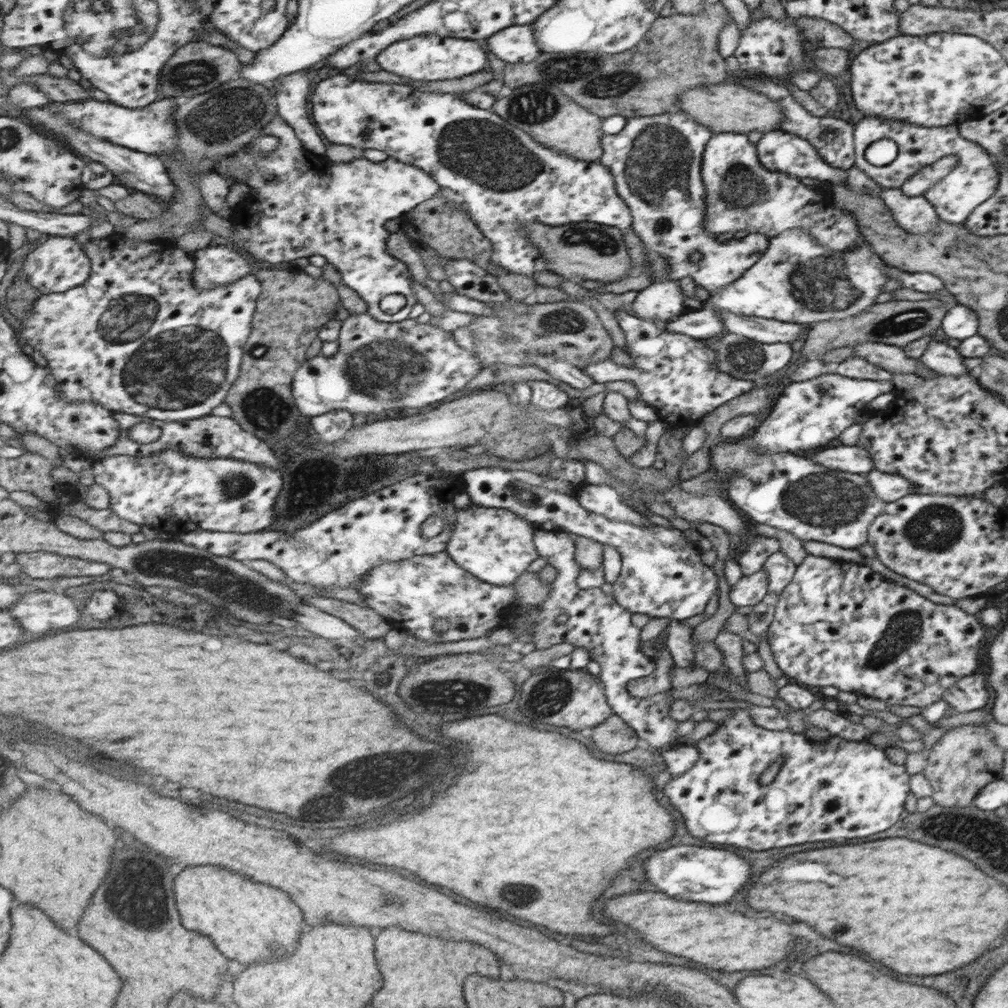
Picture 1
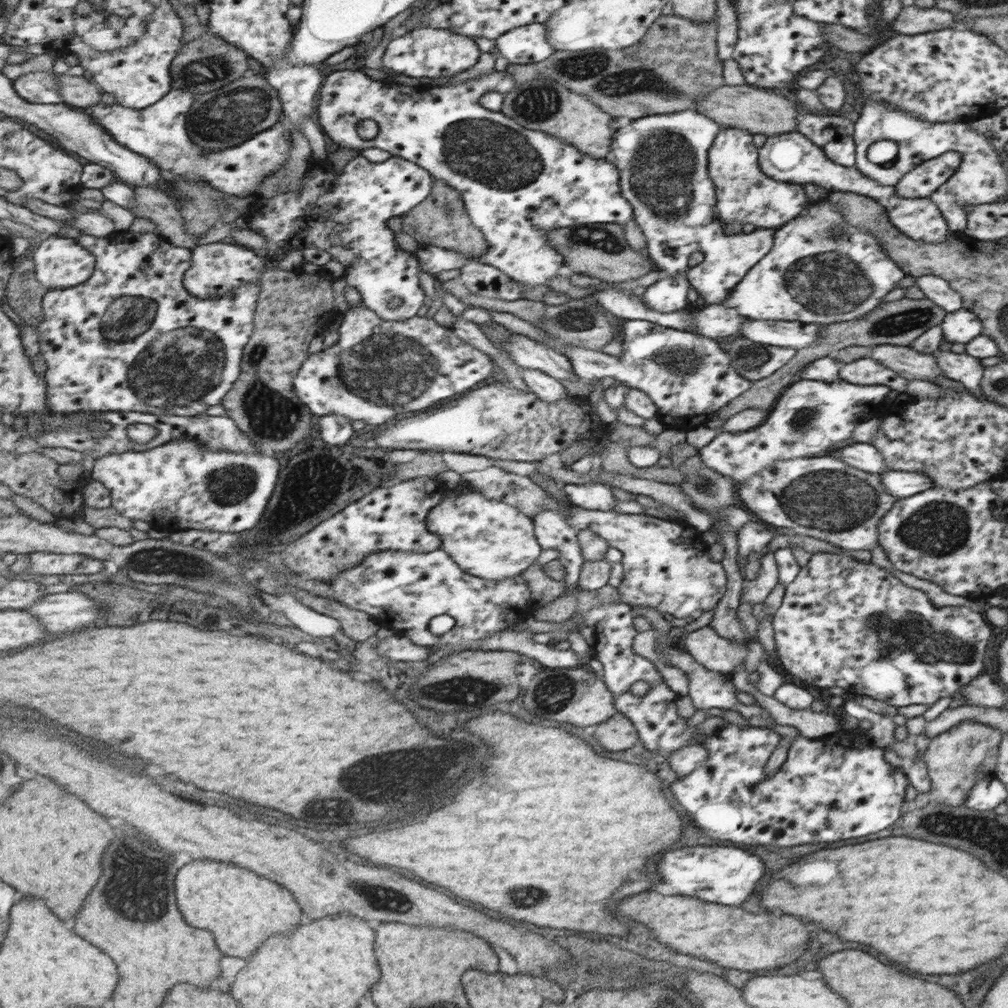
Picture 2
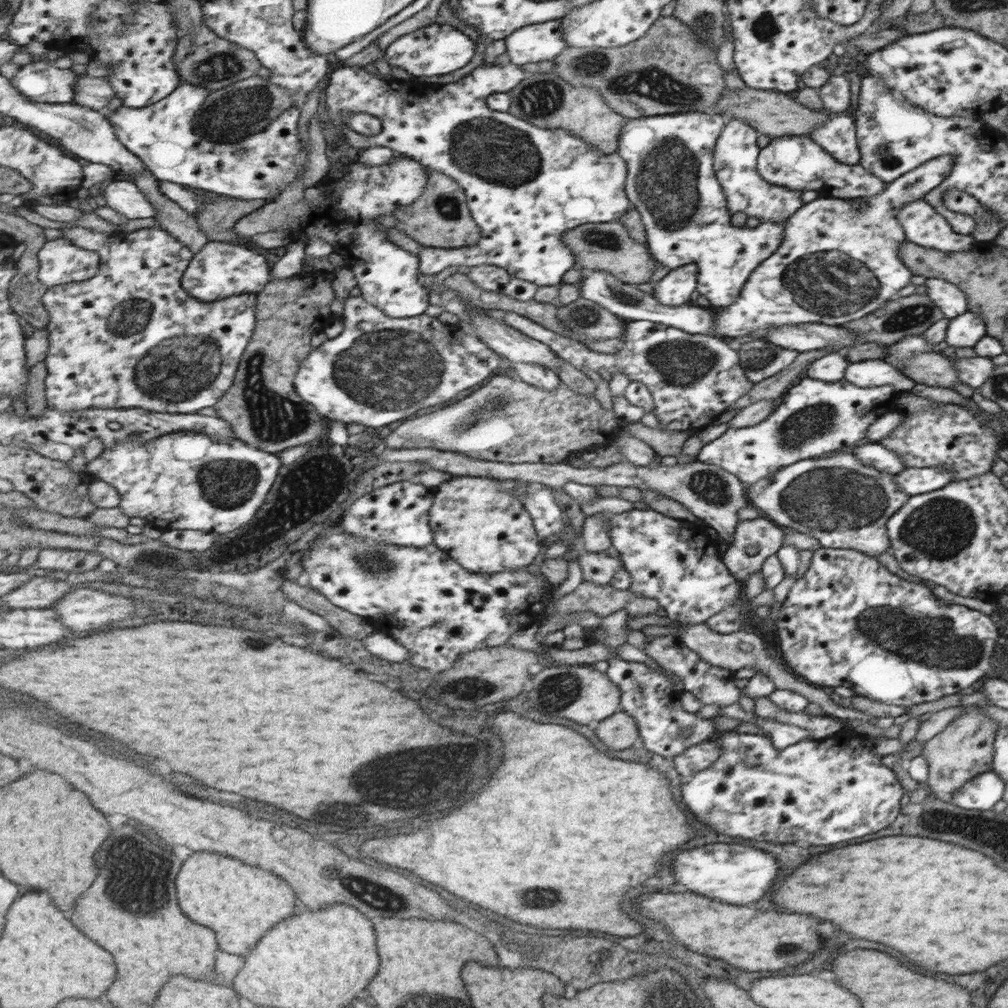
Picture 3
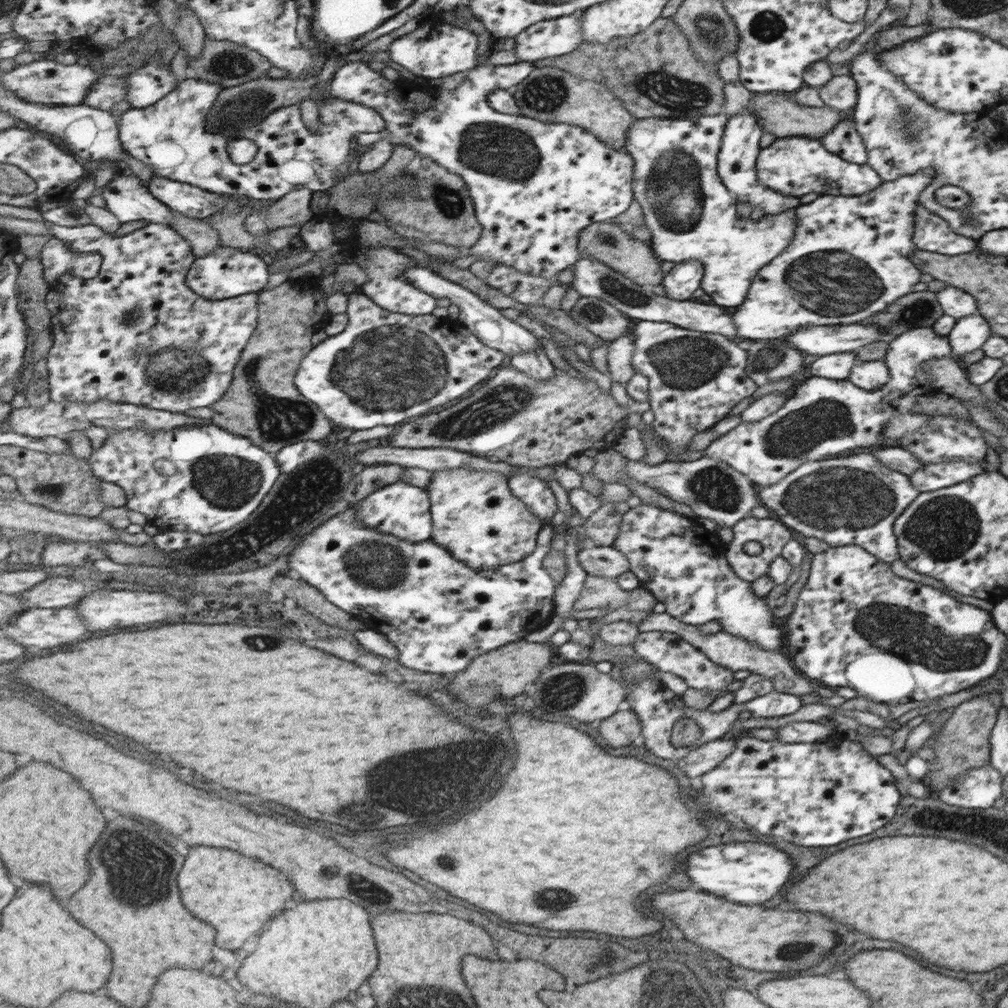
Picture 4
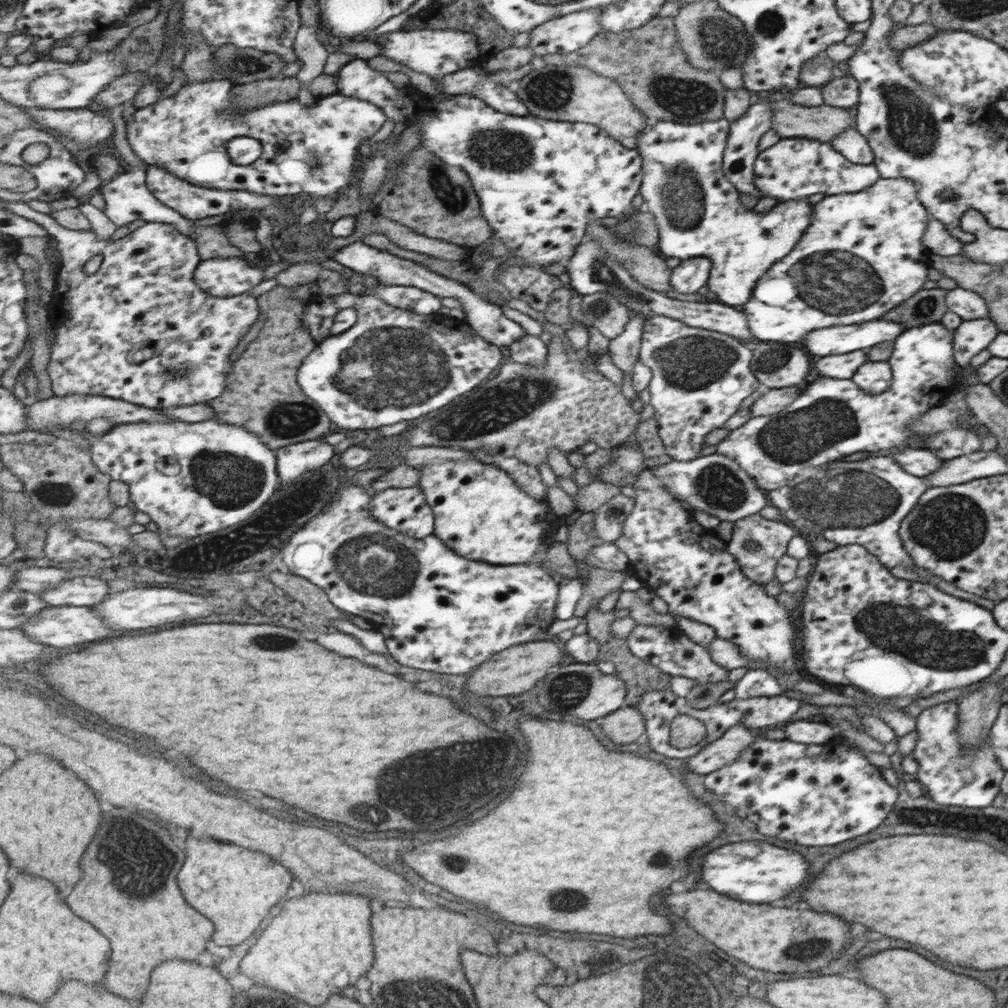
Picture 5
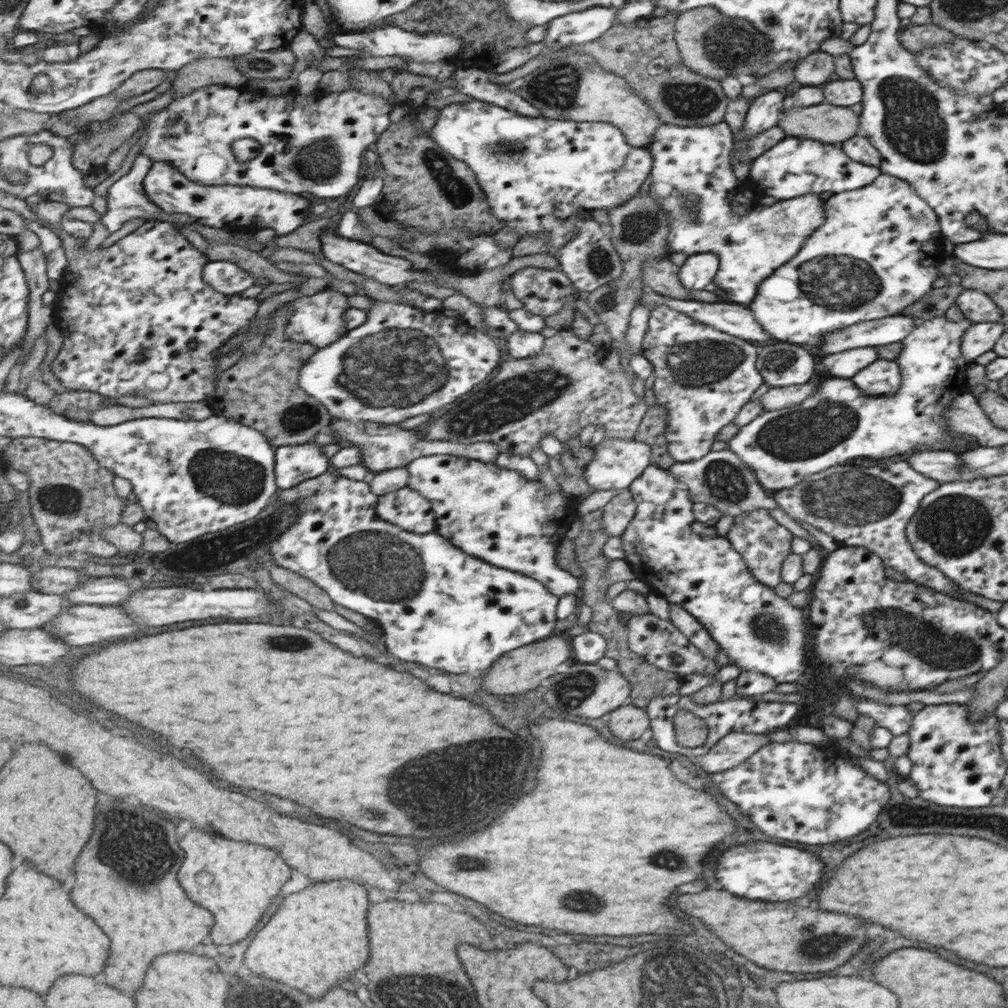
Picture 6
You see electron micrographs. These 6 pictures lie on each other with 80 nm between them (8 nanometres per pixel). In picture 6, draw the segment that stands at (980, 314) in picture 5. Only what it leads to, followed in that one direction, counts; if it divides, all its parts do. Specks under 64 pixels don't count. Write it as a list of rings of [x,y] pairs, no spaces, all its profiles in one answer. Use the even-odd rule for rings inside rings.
[[[963,289],[955,298],[954,305],[961,311],[962,317],[979,322],[1001,323],[1003,311],[982,292],[973,289]]]

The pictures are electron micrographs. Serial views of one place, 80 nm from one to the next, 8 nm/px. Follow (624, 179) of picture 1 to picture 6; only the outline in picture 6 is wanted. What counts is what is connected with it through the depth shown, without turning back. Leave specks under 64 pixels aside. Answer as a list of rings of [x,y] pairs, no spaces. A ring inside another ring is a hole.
[[[732,121],[710,125],[685,125],[661,123],[653,131],[650,145],[645,147],[652,156],[650,168],[651,184],[647,193],[655,203],[667,213],[669,253],[699,255],[712,253],[717,256],[719,267],[712,282],[723,290],[723,301],[746,306],[756,296],[760,282],[771,275],[777,267],[788,263],[799,250],[809,235],[825,220],[825,200],[819,195],[803,194],[793,199],[779,200],[771,206],[757,203],[747,204],[742,197],[742,182],[737,182],[733,170],[729,168],[729,157],[734,156],[734,144],[738,140],[732,131]]]

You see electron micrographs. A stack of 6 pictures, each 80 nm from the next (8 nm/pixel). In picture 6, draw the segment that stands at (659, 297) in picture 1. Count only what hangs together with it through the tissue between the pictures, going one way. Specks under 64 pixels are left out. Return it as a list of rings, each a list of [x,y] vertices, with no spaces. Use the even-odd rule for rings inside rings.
[[[712,253],[690,255],[681,265],[679,279],[682,287],[687,290],[701,290],[712,282],[719,267],[717,256]]]

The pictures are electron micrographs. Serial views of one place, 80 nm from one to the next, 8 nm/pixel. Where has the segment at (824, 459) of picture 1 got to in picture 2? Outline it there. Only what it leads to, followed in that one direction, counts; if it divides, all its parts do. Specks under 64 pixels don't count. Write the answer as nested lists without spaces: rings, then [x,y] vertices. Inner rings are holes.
[[[855,442],[846,447],[831,451],[828,455],[845,462],[845,465],[849,465],[849,467],[871,474],[879,474],[888,470],[887,465],[881,459],[881,454],[869,443]]]

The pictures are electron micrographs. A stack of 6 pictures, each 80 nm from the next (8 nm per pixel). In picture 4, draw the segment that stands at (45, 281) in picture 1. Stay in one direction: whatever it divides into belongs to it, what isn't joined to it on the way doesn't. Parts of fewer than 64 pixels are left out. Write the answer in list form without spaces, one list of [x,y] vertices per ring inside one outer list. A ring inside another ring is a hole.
[[[53,236],[40,253],[44,264],[44,277],[48,284],[56,286],[60,278],[70,272],[87,280],[95,278],[102,269],[103,256],[71,252],[63,241]]]

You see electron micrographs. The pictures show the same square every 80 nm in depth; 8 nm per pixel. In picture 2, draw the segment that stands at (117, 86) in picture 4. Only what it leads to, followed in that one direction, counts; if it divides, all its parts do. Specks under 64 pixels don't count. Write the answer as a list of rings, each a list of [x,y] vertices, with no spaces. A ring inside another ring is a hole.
[[[65,74],[59,75],[56,79],[63,103],[81,108],[101,103],[104,90],[91,78]]]

